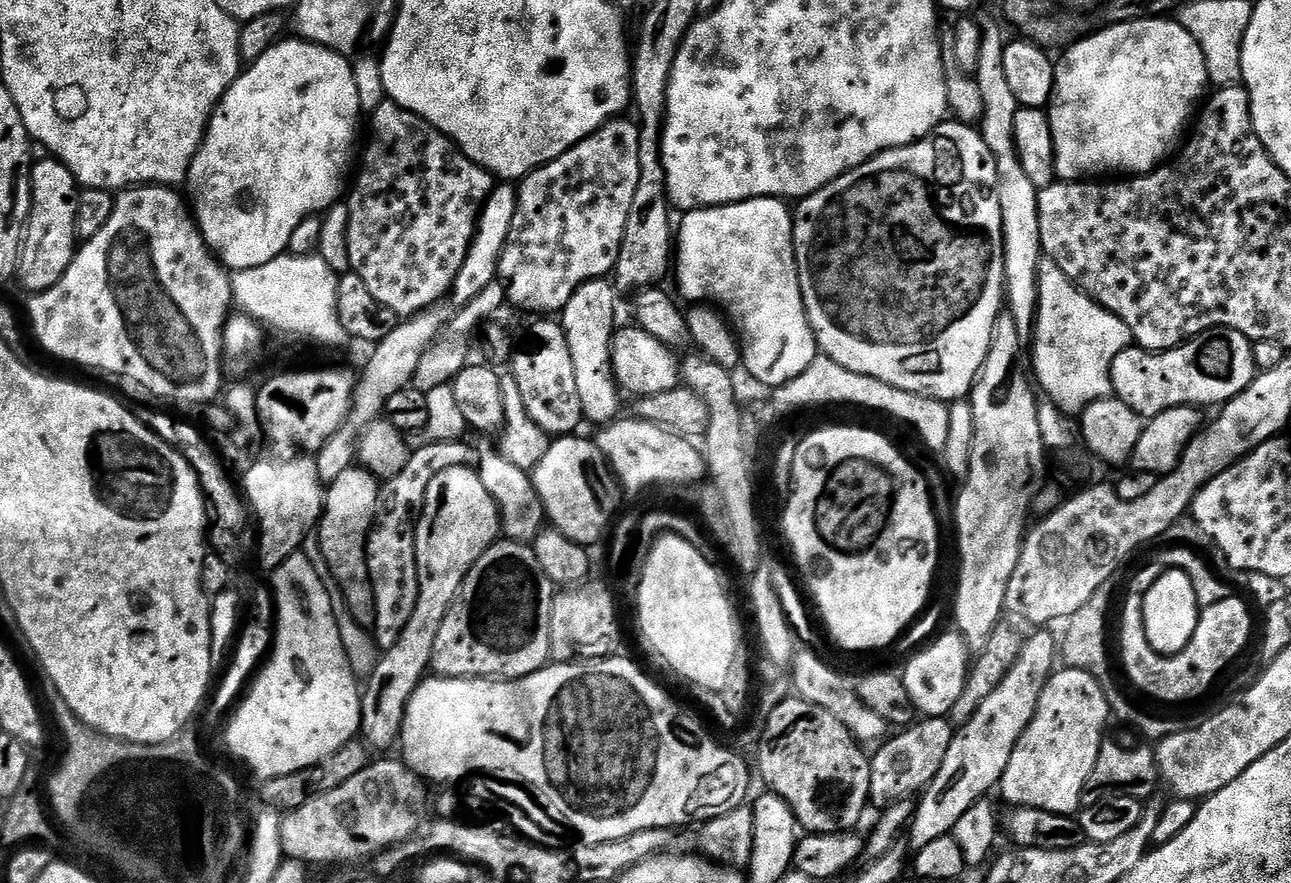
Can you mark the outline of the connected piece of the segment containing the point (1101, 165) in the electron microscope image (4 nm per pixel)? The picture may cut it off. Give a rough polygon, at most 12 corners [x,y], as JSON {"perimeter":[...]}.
{"perimeter":[[1175,18],[1077,39],[1046,108],[1057,177],[1142,176],[1210,81]]}

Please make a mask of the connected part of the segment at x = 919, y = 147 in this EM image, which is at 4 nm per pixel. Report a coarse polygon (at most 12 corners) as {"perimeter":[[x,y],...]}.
{"perimeter":[[941,122],[794,208],[819,351],[971,393],[1005,303],[990,146]]}

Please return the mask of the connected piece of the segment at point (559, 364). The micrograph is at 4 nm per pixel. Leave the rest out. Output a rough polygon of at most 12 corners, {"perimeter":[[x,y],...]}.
{"perimeter":[[540,318],[510,356],[530,418],[559,438],[584,420],[563,323]]}

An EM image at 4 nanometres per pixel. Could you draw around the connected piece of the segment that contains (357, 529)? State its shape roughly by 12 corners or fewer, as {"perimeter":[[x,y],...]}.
{"perimeter":[[359,466],[324,494],[318,535],[358,626],[376,626],[368,535],[382,484]]}

